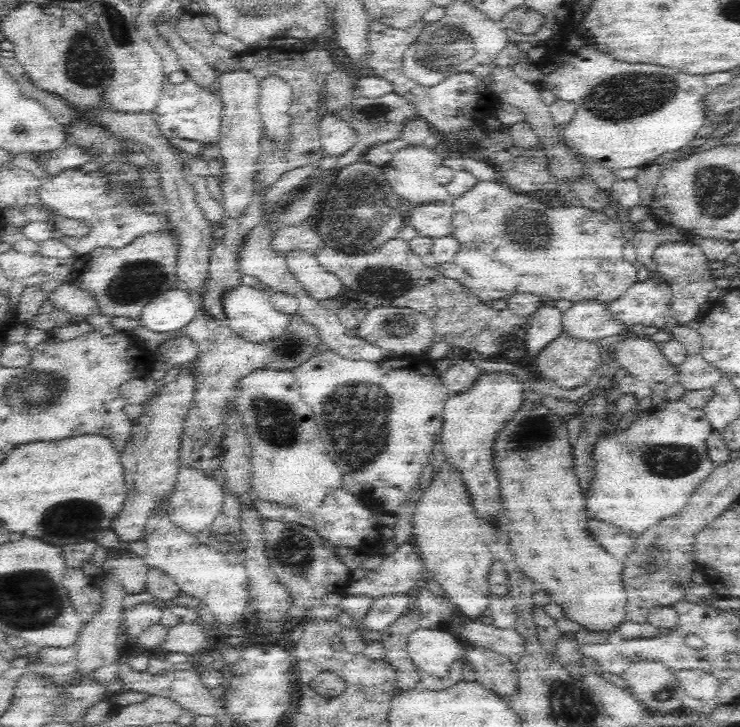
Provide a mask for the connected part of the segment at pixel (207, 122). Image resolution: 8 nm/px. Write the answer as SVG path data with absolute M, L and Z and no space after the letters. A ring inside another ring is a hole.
M166 81L153 113L160 132L167 139L184 138L203 144L217 144L220 140L222 112L223 104L219 91L206 89L196 82L173 84Z

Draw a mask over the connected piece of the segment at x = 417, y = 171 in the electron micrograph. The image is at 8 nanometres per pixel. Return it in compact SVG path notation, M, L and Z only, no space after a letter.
M422 144L417 147L405 147L396 151L388 163L381 166L386 182L392 186L392 190L400 197L413 204L424 204L431 202L452 203L455 199L445 186L438 184L433 179L433 172L443 164L440 155L434 152L433 147Z

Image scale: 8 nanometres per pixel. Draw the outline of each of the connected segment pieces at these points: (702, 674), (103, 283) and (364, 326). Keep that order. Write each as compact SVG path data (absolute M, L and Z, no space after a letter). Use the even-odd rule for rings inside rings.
M678 670L674 671L674 676L680 682L680 686L686 690L686 695L692 698L714 700L714 696L718 694L718 678L704 670Z
M171 229L157 233L150 232L136 238L132 244L128 244L124 248L96 248L88 255L78 257L66 282L94 296L99 305L99 314L112 319L118 316L137 319L142 315L142 310L146 304L150 303L150 300L154 300L156 296L160 296L163 292L179 285L177 281L177 255L177 238Z
M374 308L368 311L366 318L359 323L357 335L362 340L388 350L393 358L407 355L421 355L430 347L436 336L435 328L426 315L412 308Z

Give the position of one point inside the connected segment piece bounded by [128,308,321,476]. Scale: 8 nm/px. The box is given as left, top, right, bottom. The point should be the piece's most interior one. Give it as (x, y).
(223, 358)

